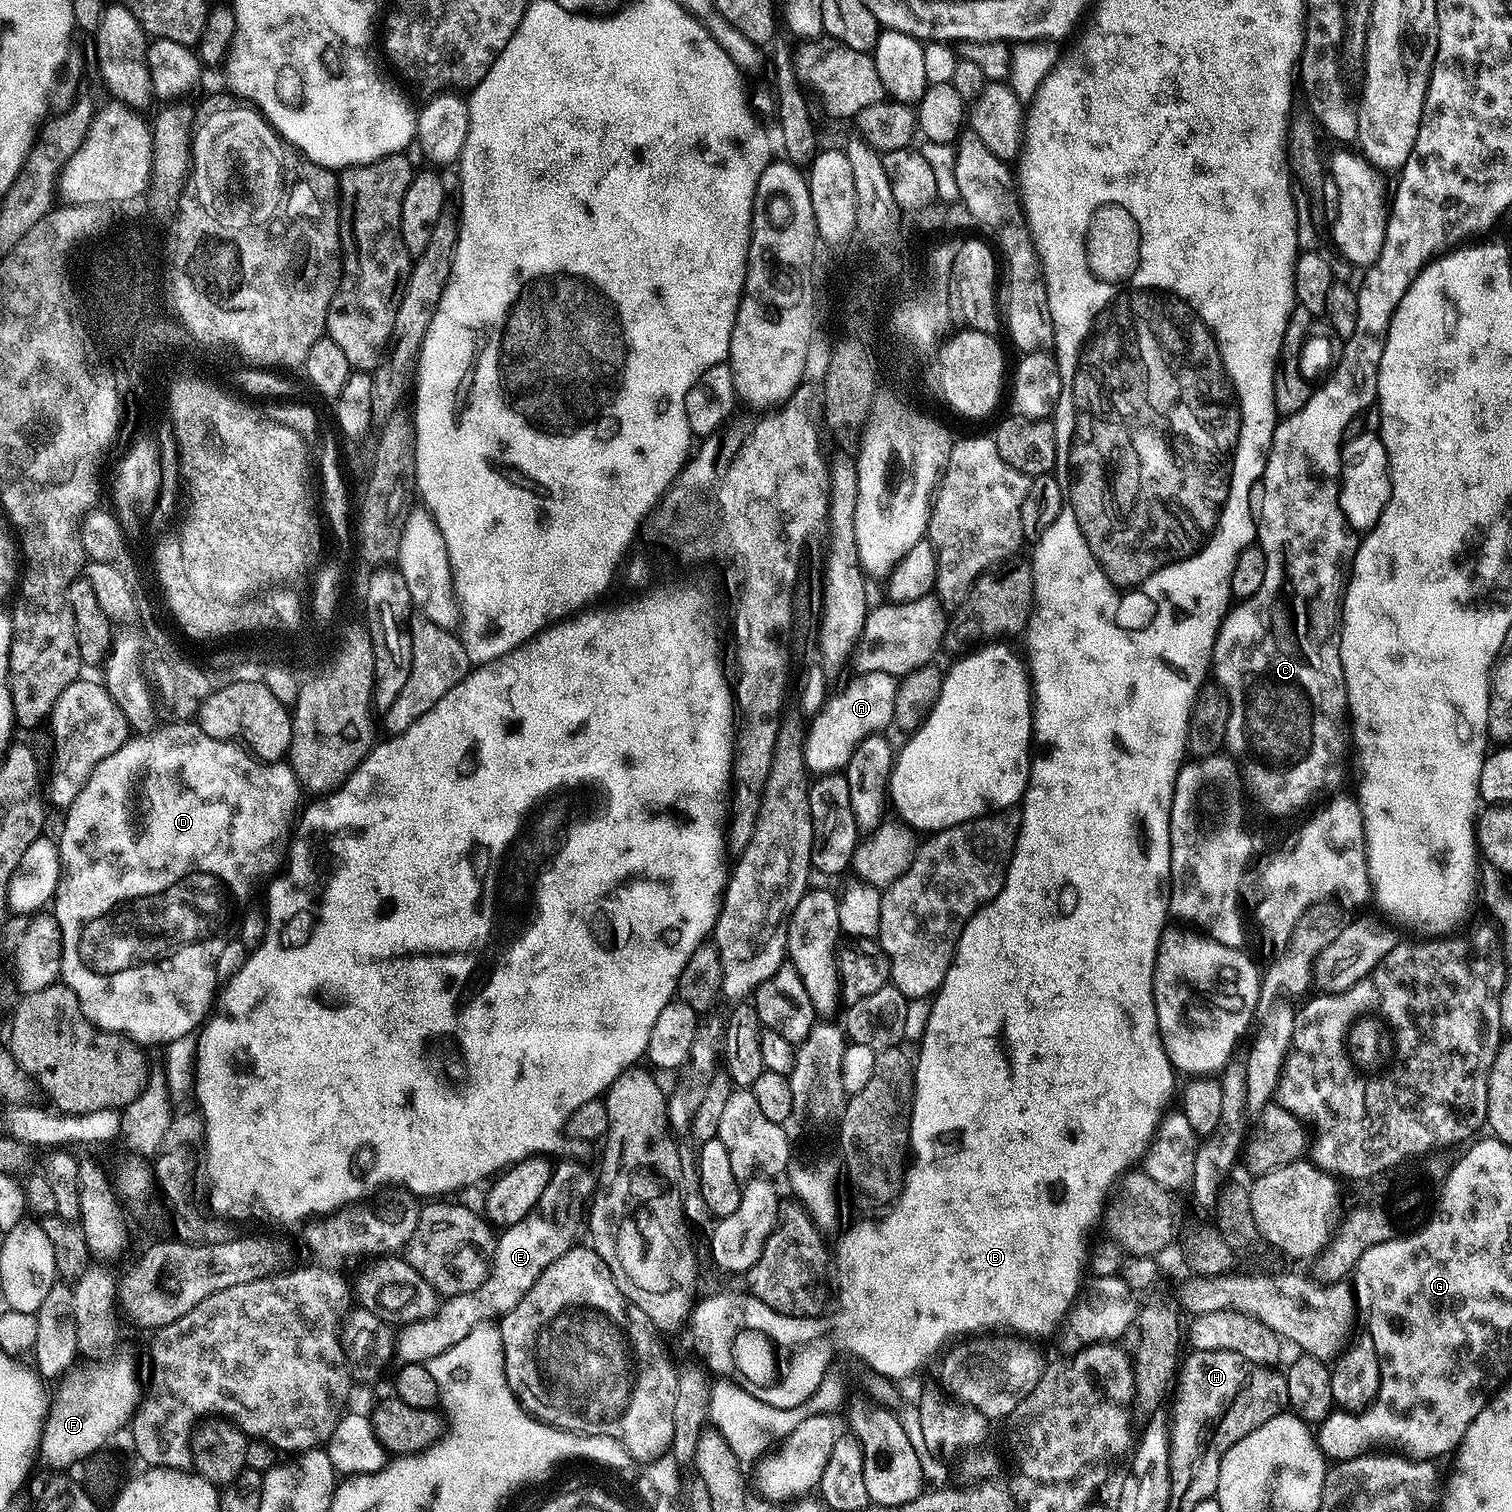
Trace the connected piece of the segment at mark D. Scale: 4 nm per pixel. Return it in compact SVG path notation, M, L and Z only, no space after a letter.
M172 722L169 728L162 728L151 734L133 735L121 748L114 750L114 754L110 754L110 758L98 762L95 770L88 775L86 786L82 786L82 794L78 794L78 798L74 798L74 802L67 808L65 816L68 817L64 820L64 829L61 830L60 836L58 835L58 847L60 849L63 875L60 877L60 885L56 887L56 895L54 897L54 909L56 908L56 910L54 910L54 917L61 932L60 976L63 983L67 984L70 990L74 990L74 994L82 1006L82 1014L86 1014L86 1018L91 1024L95 1024L97 1028L105 1028L108 1032L117 1032L123 1036L129 1036L135 1044L141 1046L167 1046L170 1042L182 1038L184 1034L196 1032L207 1021L210 1013L213 1011L214 1001L218 995L218 979L216 977L218 956L225 949L226 944L237 935L244 912L247 911L250 901L253 899L251 897L252 879L255 878L256 871L260 868L260 859L263 856L276 856L279 852L281 855L285 851L286 845L290 840L290 833L293 831L298 819L298 809L301 807L300 792L302 793L302 785L297 780L296 771L292 769L291 763L258 760L247 748L231 740L210 738L210 734L206 734L192 722Z

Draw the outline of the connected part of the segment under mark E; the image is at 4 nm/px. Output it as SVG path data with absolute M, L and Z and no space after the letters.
M564 1160L561 1164L557 1163L553 1167L550 1182L546 1186L546 1190L542 1190L542 1198L538 1198L534 1210L530 1210L530 1214L526 1214L526 1218L522 1218L522 1222L499 1233L496 1241L496 1257L492 1260L492 1269L486 1282L482 1282L482 1286L478 1286L478 1290L470 1290L466 1294L447 1297L435 1315L425 1320L415 1320L413 1324L403 1325L399 1329L398 1353L400 1352L400 1360L426 1362L432 1356L442 1354L450 1346L457 1344L462 1338L466 1338L466 1334L470 1334L470 1330L474 1330L474 1326L499 1321L500 1317L506 1315L510 1310L514 1310L514 1306L518 1306L518 1302L522 1302L522 1298L528 1293L530 1286L534 1286L534 1282L538 1282L540 1275L554 1262L558 1262L558 1258L562 1258L569 1250L577 1247L579 1240L576 1239L579 1238L580 1232L582 1236L586 1228L586 1205L591 1201L597 1188L598 1176L593 1169L591 1172L586 1165L579 1164L576 1160Z

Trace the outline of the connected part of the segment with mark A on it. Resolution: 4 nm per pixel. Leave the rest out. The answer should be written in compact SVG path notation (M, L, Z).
M875 672L860 674L841 692L833 691L816 716L811 717L804 737L804 765L812 774L836 774L847 768L850 754L862 738L881 733L894 721L894 694L897 677Z

